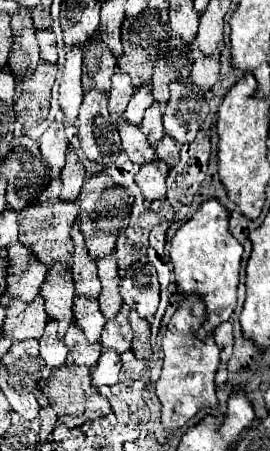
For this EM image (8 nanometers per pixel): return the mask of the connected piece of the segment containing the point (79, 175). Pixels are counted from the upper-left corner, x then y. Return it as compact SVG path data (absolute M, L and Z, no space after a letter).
M70 154L70 158L66 158L66 166L62 168L62 190L60 190L60 200L64 202L74 202L78 198L78 192L86 180L86 170L84 166L78 162L78 158L74 154Z

